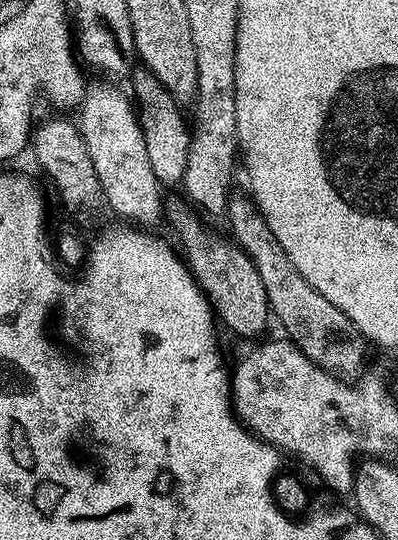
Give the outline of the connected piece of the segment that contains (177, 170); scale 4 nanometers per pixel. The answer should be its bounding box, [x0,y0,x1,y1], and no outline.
[136,72,191,188]

